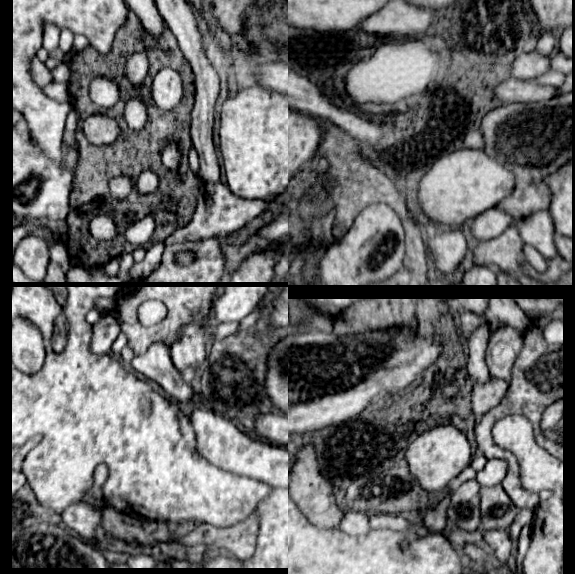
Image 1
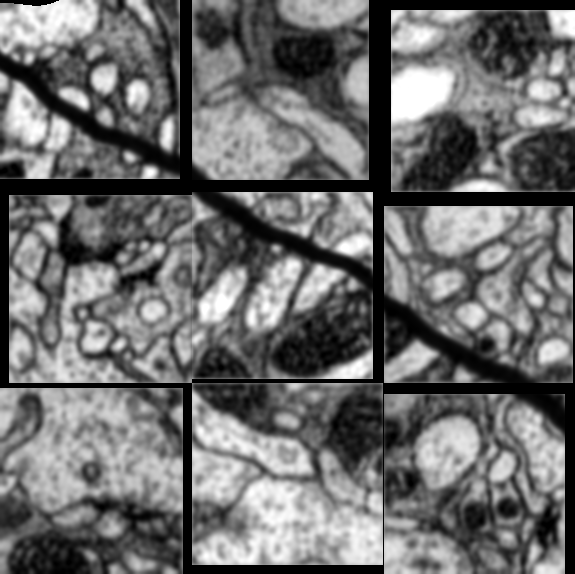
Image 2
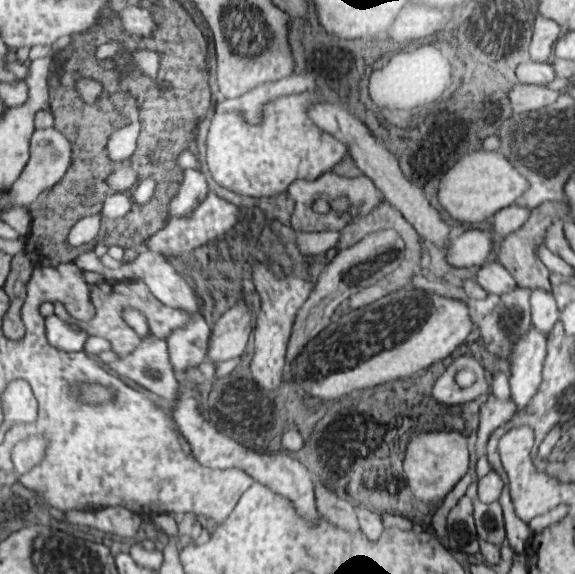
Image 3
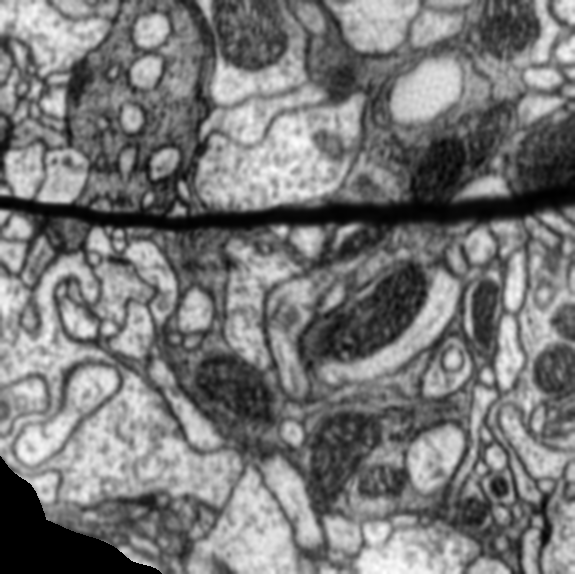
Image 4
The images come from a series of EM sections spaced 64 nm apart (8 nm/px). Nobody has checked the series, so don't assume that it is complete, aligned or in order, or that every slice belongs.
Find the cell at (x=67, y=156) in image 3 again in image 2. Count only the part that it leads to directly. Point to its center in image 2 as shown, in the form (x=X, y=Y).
(x=61, y=126)

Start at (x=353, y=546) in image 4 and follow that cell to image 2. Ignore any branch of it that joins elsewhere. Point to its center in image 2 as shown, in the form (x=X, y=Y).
(x=334, y=473)

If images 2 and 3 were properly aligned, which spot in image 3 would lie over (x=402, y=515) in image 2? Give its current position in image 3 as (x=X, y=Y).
(x=394, y=512)

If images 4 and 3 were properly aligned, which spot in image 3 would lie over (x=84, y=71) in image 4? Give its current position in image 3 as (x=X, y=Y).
(x=66, y=52)

